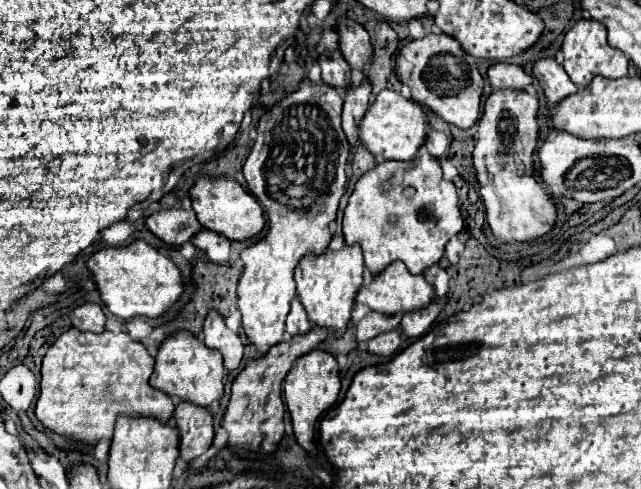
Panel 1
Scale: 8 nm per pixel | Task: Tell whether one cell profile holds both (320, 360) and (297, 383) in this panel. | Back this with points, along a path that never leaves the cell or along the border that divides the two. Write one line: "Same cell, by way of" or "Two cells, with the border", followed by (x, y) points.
Same cell, by way of (300, 363)

